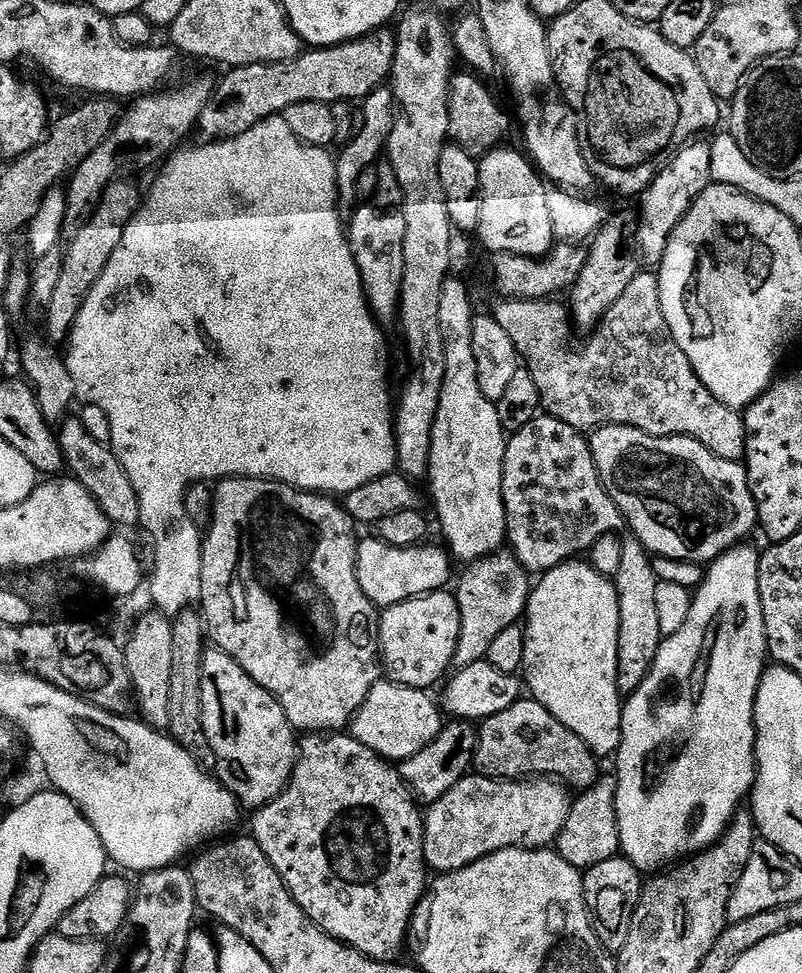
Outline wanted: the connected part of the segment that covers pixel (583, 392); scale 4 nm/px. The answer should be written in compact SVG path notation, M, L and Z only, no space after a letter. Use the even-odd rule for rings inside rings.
M637 271L630 286L626 286L622 298L614 302L604 320L585 339L589 340L581 348L572 348L568 341L570 317L567 307L552 298L501 299L501 304L496 308L495 327L504 332L506 338L510 338L523 367L524 364L528 367L528 376L533 384L531 387L538 397L539 407L541 404L544 407L541 409L553 419L560 420L581 434L591 433L603 428L605 424L621 424L637 428L651 436L689 436L718 458L739 461L744 452L744 423L741 413L715 400L697 379L688 361L670 347L662 331L660 305L656 298L656 278L655 271Z

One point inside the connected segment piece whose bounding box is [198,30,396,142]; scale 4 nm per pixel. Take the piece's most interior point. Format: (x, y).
(349, 72)

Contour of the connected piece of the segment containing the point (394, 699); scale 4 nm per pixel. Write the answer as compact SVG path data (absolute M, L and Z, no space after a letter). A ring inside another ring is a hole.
M384 678L373 684L370 694L350 721L350 735L360 747L388 762L399 762L418 754L439 734L442 714L423 688L406 688Z

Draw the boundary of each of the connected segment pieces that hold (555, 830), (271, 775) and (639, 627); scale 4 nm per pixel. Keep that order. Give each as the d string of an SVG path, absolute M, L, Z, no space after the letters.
M469 774L463 780L459 780L454 787L446 790L446 794L442 794L442 798L431 801L429 812L424 816L424 862L429 869L433 868L433 873L443 874L453 872L454 870L462 870L466 866L470 866L474 862L478 862L482 858L486 858L495 852L502 850L510 850L511 848L548 848L555 841L556 835L560 832L564 825L565 818L568 816L569 809L572 808L572 800L570 799L569 789L563 783L557 782L552 778L521 778L518 780L498 780L483 774Z
M212 646L205 651L200 666L200 705L206 748L216 755L216 779L245 809L263 808L288 785L298 755L297 737L280 703Z
M623 541L624 557L620 575L615 577L616 597L620 621L618 622L618 648L616 650L616 688L621 694L630 694L646 678L662 643L658 626L658 610L654 610L654 594L658 583L652 573L652 560L640 541Z

